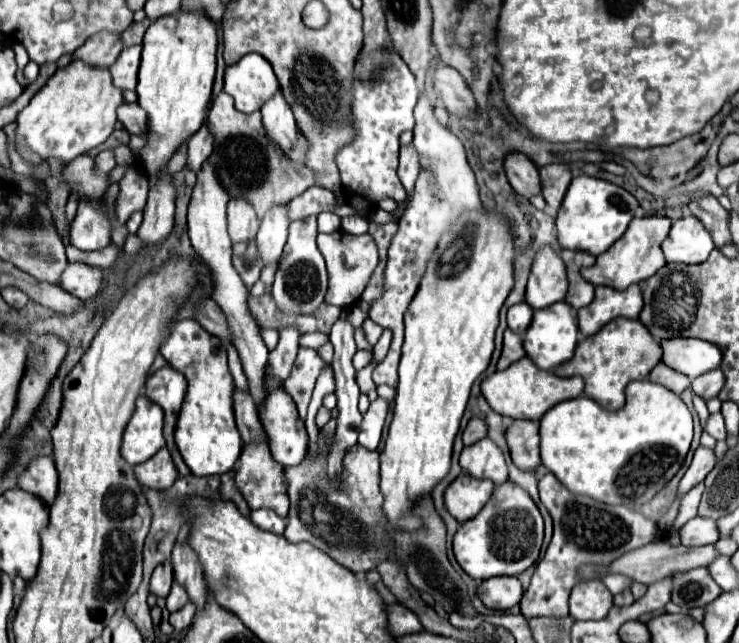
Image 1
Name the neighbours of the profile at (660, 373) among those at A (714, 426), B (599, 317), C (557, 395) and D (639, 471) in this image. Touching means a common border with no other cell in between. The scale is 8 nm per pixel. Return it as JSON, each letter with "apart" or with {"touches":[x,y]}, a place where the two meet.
{"A":"apart","B":"apart","C":"apart","D":{"touches":[664,386]}}

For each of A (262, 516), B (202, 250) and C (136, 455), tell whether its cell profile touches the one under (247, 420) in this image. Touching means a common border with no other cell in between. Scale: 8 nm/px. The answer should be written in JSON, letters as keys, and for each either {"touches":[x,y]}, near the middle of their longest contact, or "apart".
{"A":"apart","B":{"touches":[253,400]},"C":"apart"}

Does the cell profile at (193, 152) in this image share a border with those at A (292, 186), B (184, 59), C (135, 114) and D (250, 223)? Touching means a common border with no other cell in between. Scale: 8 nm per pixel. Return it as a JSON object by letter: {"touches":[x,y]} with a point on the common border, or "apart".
{"A":{"touches":[211,142]},"B":{"touches":[196,132]},"C":"apart","D":"apart"}

